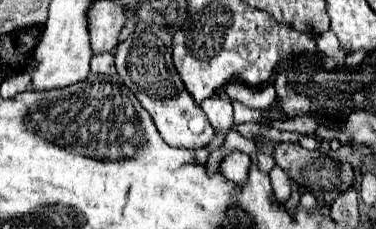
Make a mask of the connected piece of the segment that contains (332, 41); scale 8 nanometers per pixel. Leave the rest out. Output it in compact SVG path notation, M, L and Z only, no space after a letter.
M332 30L324 32L320 38L316 38L316 42L318 42L318 52L324 58L324 68L332 70L332 68L344 66L346 56L350 52L342 50L342 44L338 42L338 38L336 38L336 34Z

